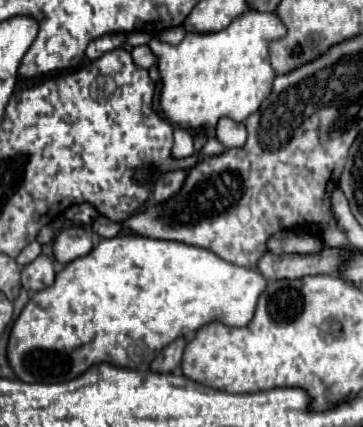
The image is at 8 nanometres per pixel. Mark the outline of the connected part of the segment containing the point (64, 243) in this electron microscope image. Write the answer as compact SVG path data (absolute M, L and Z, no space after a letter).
M68 226L54 240L54 256L60 264L68 264L78 256L86 256L92 246L92 238L82 226Z

